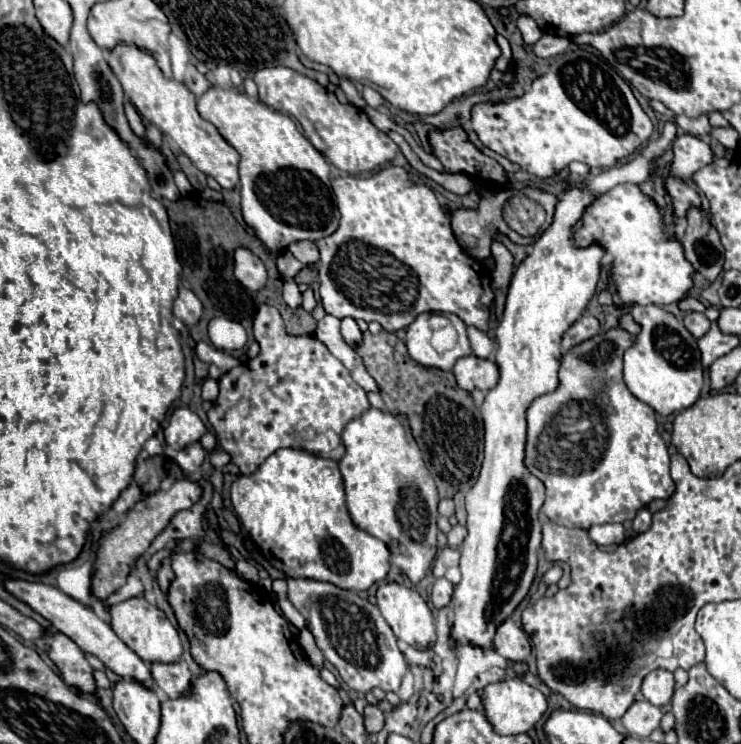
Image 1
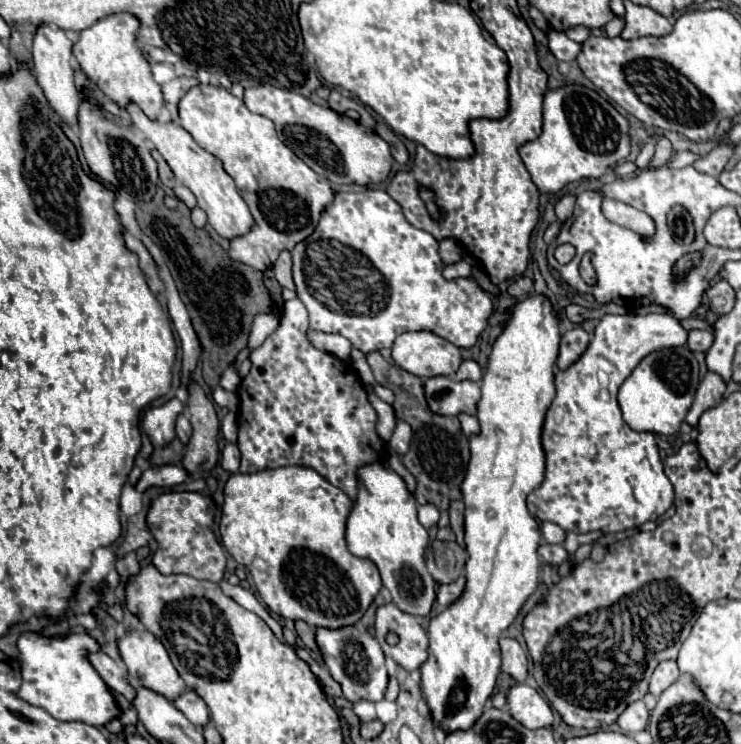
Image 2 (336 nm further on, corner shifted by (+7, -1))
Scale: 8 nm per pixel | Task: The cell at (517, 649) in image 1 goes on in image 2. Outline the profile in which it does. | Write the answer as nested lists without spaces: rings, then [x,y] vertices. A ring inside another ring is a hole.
[[[501,637],[499,639],[501,645],[501,659],[503,659],[503,671],[509,673],[513,679],[517,679],[517,683],[523,683],[523,679],[527,677],[527,653],[525,649],[511,637]]]

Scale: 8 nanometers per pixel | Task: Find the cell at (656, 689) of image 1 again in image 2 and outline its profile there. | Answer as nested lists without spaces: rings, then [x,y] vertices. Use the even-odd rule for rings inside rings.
[[[661,661],[655,669],[655,673],[651,675],[651,685],[649,685],[649,693],[653,697],[659,697],[673,681],[677,681],[679,677],[679,669],[675,661]]]

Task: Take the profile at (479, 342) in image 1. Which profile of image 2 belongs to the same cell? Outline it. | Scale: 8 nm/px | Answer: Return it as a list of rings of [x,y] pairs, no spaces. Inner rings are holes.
[[[465,359],[465,361],[461,363],[461,367],[459,367],[459,371],[455,373],[455,379],[457,379],[457,381],[471,379],[471,381],[479,383],[481,375],[483,375],[483,371],[481,371],[479,363],[477,363],[477,361],[473,361],[473,359]]]

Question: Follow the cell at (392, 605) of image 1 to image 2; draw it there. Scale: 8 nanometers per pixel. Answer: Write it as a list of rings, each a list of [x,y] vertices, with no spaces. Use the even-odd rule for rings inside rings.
[[[395,603],[377,607],[375,637],[377,637],[383,653],[407,671],[419,669],[421,663],[427,659],[429,641],[427,641],[425,629],[419,625],[415,615],[401,611]],[[391,631],[397,633],[397,637],[399,637],[397,645],[387,645],[387,641],[385,641],[385,635]]]

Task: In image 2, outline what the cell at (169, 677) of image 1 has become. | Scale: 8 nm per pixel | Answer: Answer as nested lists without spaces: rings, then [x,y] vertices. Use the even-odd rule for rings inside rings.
[[[187,687],[185,693],[181,693],[177,699],[173,699],[173,705],[193,723],[193,725],[207,725],[209,721],[209,709],[205,705],[205,701],[193,691]]]

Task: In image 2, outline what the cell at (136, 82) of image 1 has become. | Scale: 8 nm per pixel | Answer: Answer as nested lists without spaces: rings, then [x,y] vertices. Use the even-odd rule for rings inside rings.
[[[135,103],[127,105],[127,113],[131,115],[133,125],[149,139],[153,141],[153,145],[157,147],[157,151],[163,155],[163,159],[169,163],[171,171],[175,173],[175,179],[183,185],[187,185],[193,195],[197,197],[197,205],[207,213],[209,223],[215,227],[215,231],[227,239],[233,239],[237,235],[243,235],[251,229],[253,225],[253,217],[249,213],[247,203],[241,199],[241,195],[237,193],[237,187],[233,183],[233,179],[227,175],[227,171],[223,169],[223,163],[211,155],[209,151],[201,149],[195,139],[177,123],[169,121],[169,123],[159,123],[149,119]]]

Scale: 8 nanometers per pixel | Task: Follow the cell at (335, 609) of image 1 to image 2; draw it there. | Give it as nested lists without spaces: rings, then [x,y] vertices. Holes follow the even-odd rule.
[[[347,625],[343,629],[327,629],[327,627],[315,627],[315,641],[319,645],[323,661],[327,659],[325,667],[329,673],[341,683],[342,696],[356,703],[359,700],[381,701],[387,689],[387,667],[385,667],[385,655],[377,643],[377,639],[361,629],[359,625]]]

